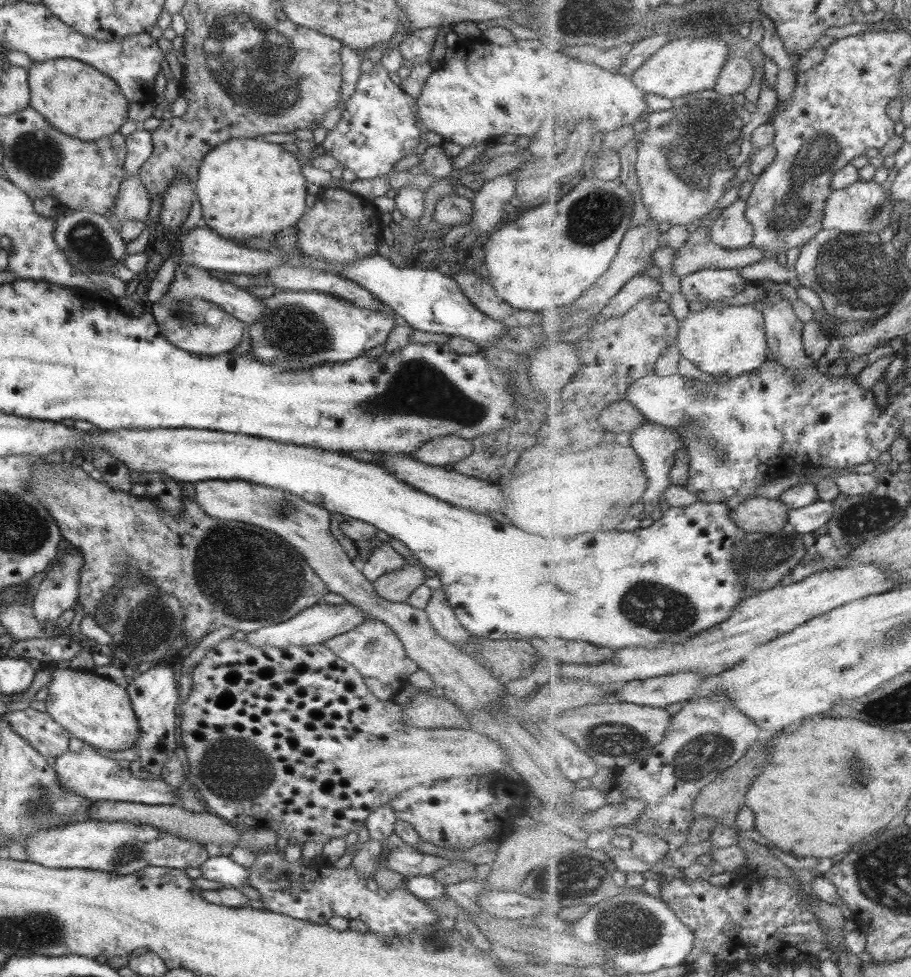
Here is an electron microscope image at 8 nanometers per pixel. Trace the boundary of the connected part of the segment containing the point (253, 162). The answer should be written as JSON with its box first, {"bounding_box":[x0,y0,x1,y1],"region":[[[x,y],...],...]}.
{"bounding_box":[193,138,305,242],"region":[[[235,138],[218,144],[211,149],[197,169],[193,191],[202,210],[201,224],[211,228],[220,237],[241,242],[261,236],[278,234],[293,227],[305,211],[305,185],[301,165],[294,154],[285,151],[280,144],[263,141],[262,138]]]}

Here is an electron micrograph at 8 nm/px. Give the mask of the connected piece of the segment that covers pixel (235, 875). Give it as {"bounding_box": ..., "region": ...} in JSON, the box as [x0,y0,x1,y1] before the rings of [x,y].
{"bounding_box":[199,851,248,889],"region":[[[226,851],[209,857],[199,870],[201,878],[221,883],[225,888],[238,889],[247,886],[248,870],[229,859]]]}

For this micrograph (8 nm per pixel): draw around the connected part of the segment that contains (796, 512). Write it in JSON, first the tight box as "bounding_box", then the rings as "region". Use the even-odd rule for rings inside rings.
{"bounding_box":[789,501,834,533],"region":[[[815,501],[803,508],[789,509],[790,523],[797,532],[810,533],[827,525],[833,518],[834,504],[832,501]]]}

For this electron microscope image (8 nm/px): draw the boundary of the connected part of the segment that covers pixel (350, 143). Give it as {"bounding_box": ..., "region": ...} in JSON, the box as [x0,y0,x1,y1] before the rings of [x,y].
{"bounding_box":[320,61,420,180],"region":[[[379,61],[369,72],[361,72],[354,93],[345,103],[339,121],[327,131],[320,144],[325,155],[332,156],[341,169],[350,170],[359,180],[370,180],[393,172],[393,166],[418,145],[420,137],[414,123],[415,98],[395,85]]]}

